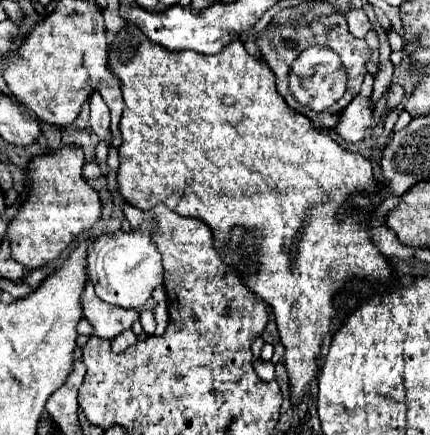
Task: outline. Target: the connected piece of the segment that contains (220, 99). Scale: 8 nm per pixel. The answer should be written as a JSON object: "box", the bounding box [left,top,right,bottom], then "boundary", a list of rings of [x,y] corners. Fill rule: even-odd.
{"box":[110,24,392,406],"boundary":[[[130,24],[124,32],[116,34],[114,44],[110,46],[110,70],[120,78],[122,82],[122,94],[124,94],[124,114],[120,120],[120,132],[122,132],[122,146],[118,150],[120,154],[120,170],[118,170],[118,184],[120,184],[120,194],[126,198],[126,202],[130,202],[132,206],[140,208],[140,210],[150,210],[156,204],[166,204],[172,212],[178,212],[180,216],[186,218],[200,218],[204,224],[208,224],[208,228],[212,230],[214,236],[214,248],[218,248],[222,252],[222,260],[228,266],[244,266],[246,260],[252,260],[256,266],[256,270],[244,270],[242,274],[242,282],[254,292],[258,294],[272,310],[274,310],[274,318],[276,318],[276,326],[278,326],[278,334],[280,334],[280,342],[284,346],[284,366],[288,370],[290,376],[290,398],[294,402],[294,406],[306,396],[306,392],[310,390],[312,380],[316,378],[316,370],[318,370],[318,358],[320,358],[320,350],[322,350],[322,340],[326,334],[332,334],[336,330],[336,320],[340,320],[338,324],[342,324],[342,314],[346,314],[346,308],[336,308],[334,298],[342,292],[342,288],[352,282],[352,280],[368,280],[366,284],[390,284],[392,280],[392,268],[386,260],[386,256],[374,246],[372,238],[370,238],[370,226],[368,226],[368,216],[356,208],[356,214],[352,216],[340,216],[338,210],[342,206],[346,206],[348,202],[352,202],[352,198],[356,194],[368,194],[372,196],[374,192],[380,190],[378,182],[374,180],[372,174],[372,164],[354,152],[344,150],[338,142],[334,142],[328,134],[320,132],[320,128],[316,128],[306,116],[290,110],[290,106],[282,100],[282,96],[276,90],[276,80],[274,80],[274,72],[270,72],[268,64],[252,58],[244,44],[240,40],[232,40],[230,44],[226,44],[226,48],[222,48],[222,52],[218,52],[216,56],[204,56],[198,52],[170,52],[158,44],[152,44],[134,24]],[[240,226],[248,232],[252,232],[250,236],[246,236],[240,244],[238,250],[230,250],[230,232]]]}

